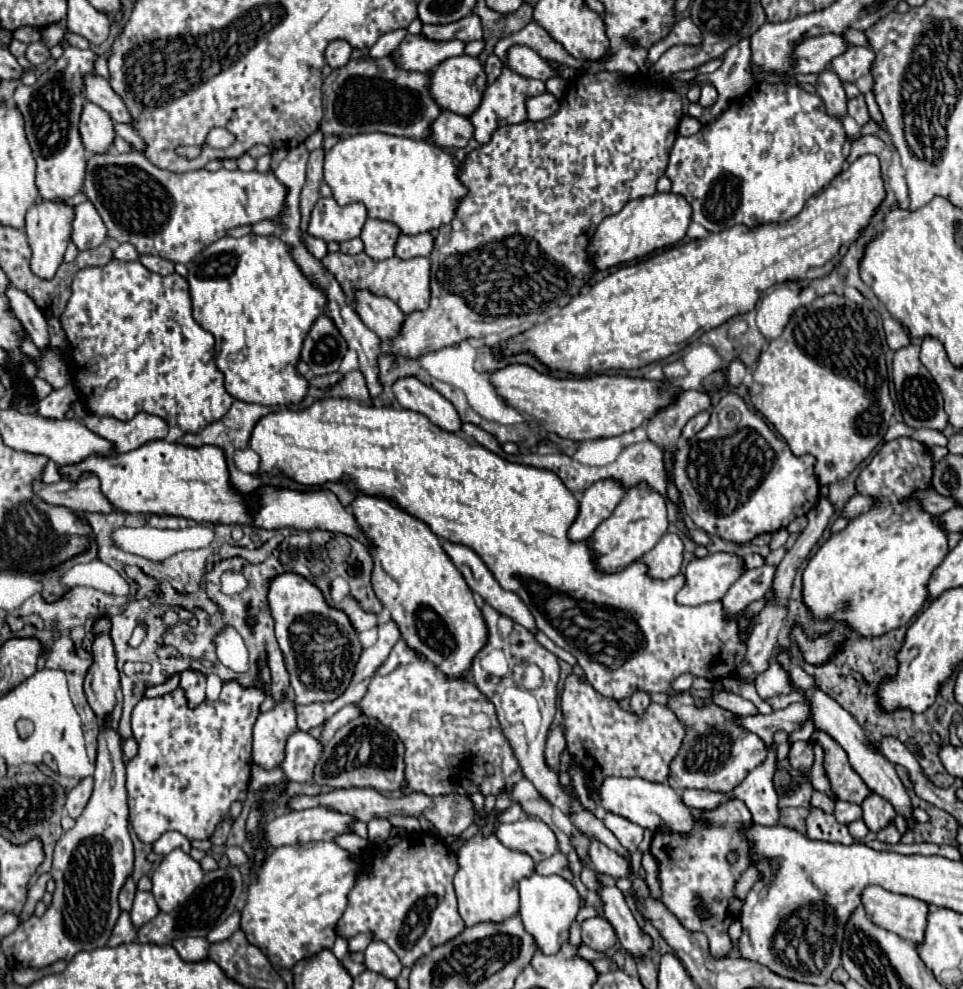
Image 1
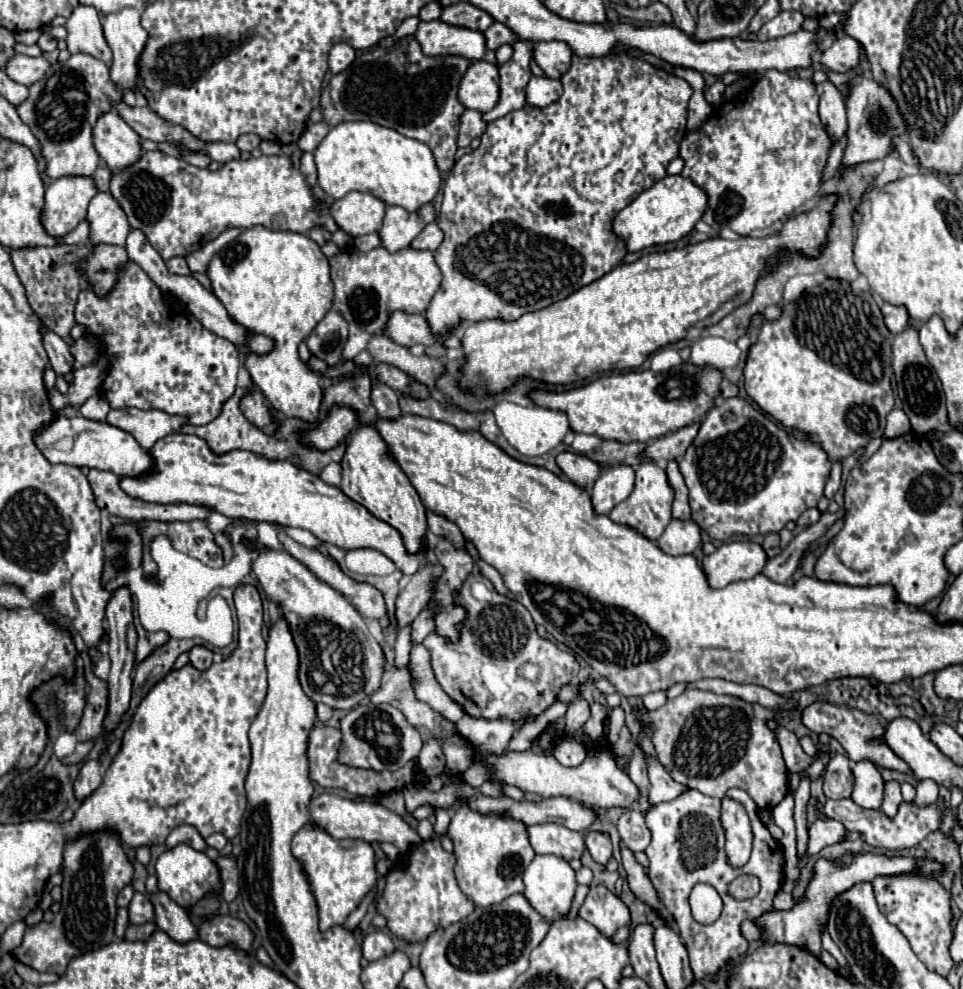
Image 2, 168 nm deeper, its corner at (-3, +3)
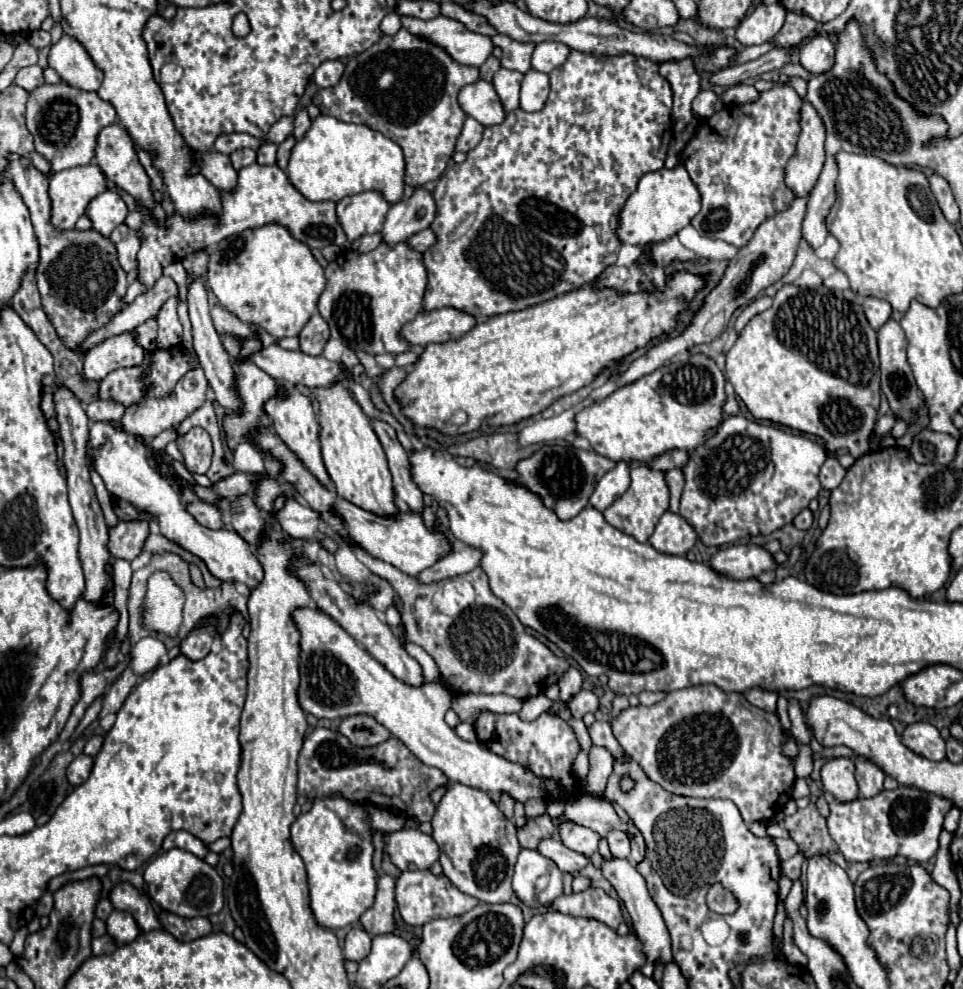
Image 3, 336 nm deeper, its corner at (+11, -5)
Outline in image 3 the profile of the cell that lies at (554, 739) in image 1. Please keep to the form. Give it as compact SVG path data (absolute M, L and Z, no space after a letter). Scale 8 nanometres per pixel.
M580 691L570 703L568 709L572 711L574 717L582 719L584 713L594 713L598 709L598 695L592 691Z

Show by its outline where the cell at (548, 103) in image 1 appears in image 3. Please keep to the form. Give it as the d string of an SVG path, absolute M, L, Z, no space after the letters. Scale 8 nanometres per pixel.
M530 69L522 81L522 91L520 91L520 109L524 111L540 111L548 99L550 85L548 85L548 75Z

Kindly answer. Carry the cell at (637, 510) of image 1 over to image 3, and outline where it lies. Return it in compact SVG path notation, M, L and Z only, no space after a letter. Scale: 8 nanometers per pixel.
M640 465L640 467L634 467L632 469L632 483L628 487L628 491L618 497L606 511L604 511L604 519L620 529L622 533L634 537L636 541L640 543L646 543L658 523L658 519L662 517L664 511L668 511L668 501L670 501L670 491L668 491L668 485L666 485L666 473L664 471L656 471L656 469L650 469L646 465Z

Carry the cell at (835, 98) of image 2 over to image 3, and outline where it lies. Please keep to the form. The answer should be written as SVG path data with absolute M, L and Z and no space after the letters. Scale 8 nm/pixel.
M810 103L802 105L800 119L800 137L796 145L796 153L786 165L784 183L794 193L794 197L808 197L820 177L824 165L824 123Z

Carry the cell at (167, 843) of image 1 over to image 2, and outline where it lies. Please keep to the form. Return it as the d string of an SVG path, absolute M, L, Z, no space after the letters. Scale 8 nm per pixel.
M180 825L180 827L176 827L176 829L168 835L168 839L166 839L166 847L168 847L168 849L172 849L172 847L178 845L178 843L190 843L190 847L196 849L196 851L204 851L204 849L206 849L204 839L202 839L200 833L198 833L194 827L190 827L190 825Z

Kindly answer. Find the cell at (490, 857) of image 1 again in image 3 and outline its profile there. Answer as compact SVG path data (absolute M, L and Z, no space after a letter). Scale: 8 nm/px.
M446 783L446 793L436 805L432 817L434 841L440 847L440 865L444 875L466 895L484 903L506 903L512 897L512 873L520 843L516 825L500 813L488 793L462 783Z

